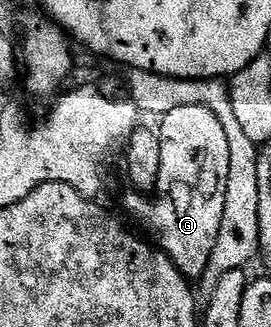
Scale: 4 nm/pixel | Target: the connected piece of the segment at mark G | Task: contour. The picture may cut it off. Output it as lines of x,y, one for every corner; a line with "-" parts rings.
203,106
171,110
160,117
159,123
163,162
154,200
149,204
148,195
129,190
125,208
135,219
145,220
146,226
153,231
156,247
169,255
186,278
200,278
207,270
223,222
231,146
227,146
227,133
219,118

